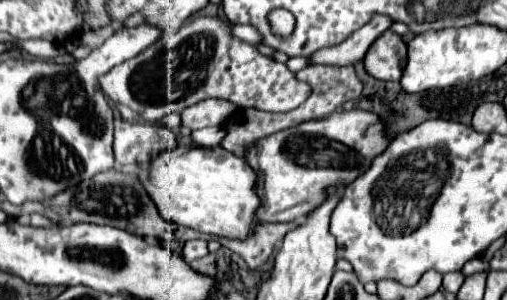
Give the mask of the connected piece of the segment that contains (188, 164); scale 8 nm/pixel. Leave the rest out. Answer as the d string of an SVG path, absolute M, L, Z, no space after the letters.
M191 144L179 148L161 152L161 156L157 156L147 168L145 190L157 204L161 216L167 222L177 222L213 236L231 240L249 238L257 226L255 212L261 206L257 172L253 172L245 160L233 156L233 152L227 152L221 146L201 148Z

